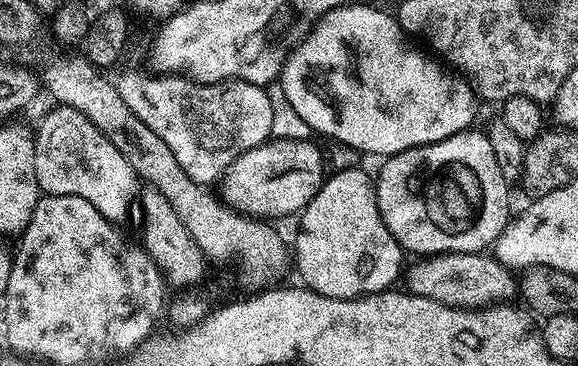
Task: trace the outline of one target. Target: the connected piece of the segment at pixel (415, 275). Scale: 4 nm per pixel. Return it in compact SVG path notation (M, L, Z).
M435 253L423 256L404 273L405 288L416 297L427 297L453 309L488 309L515 300L520 281L515 270L501 265L493 255L480 253Z

